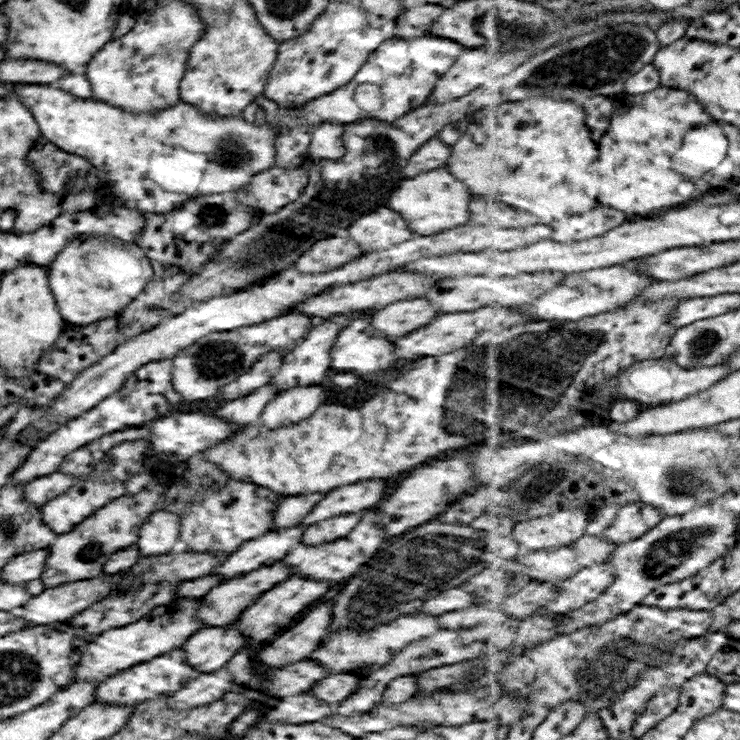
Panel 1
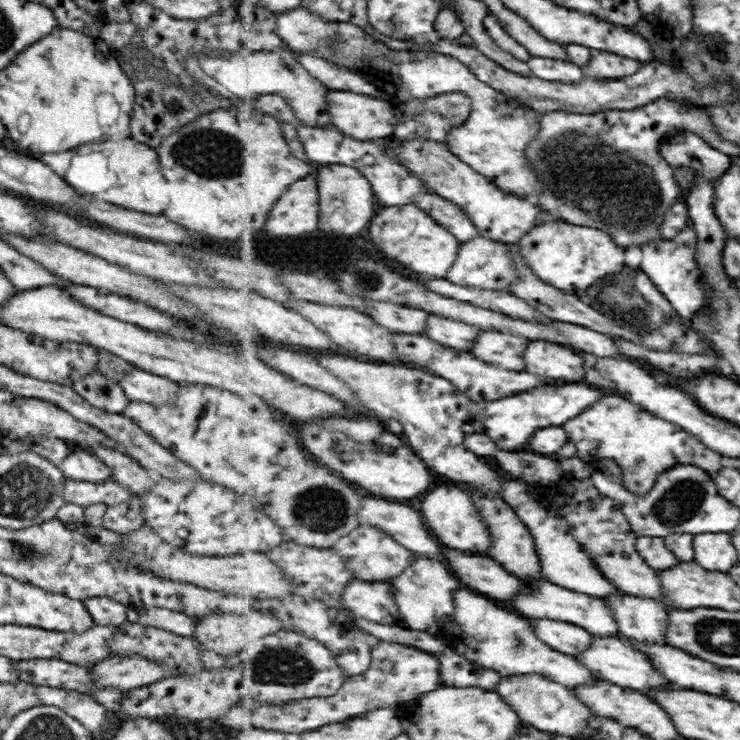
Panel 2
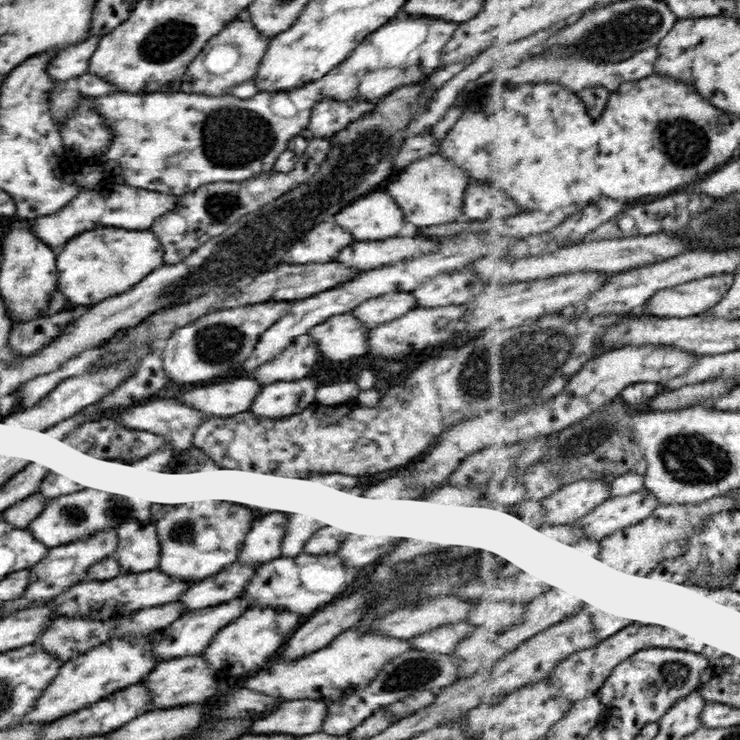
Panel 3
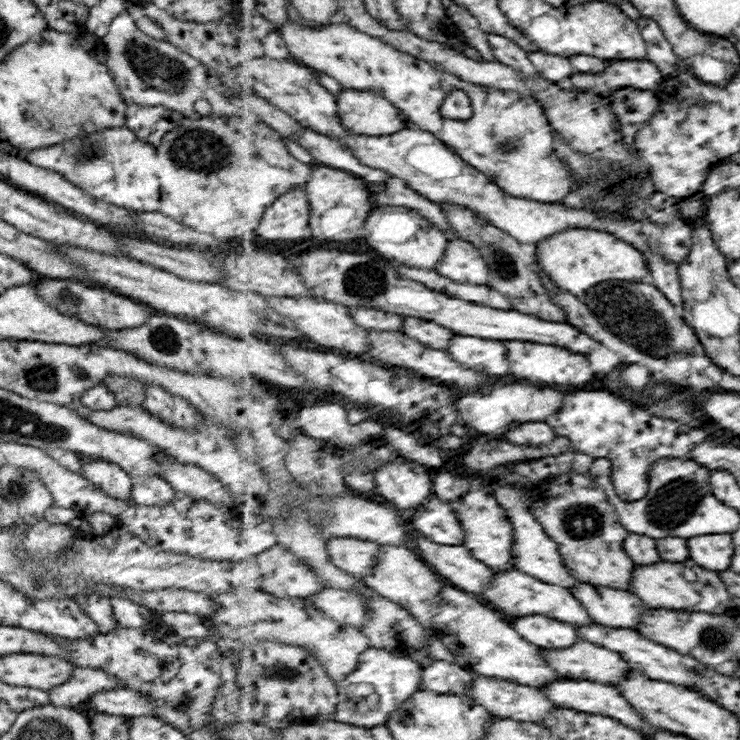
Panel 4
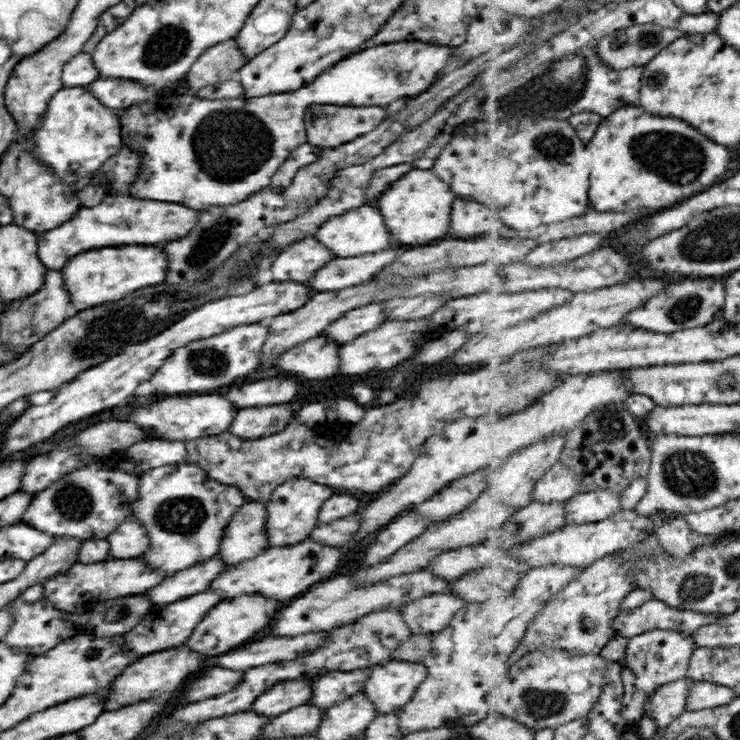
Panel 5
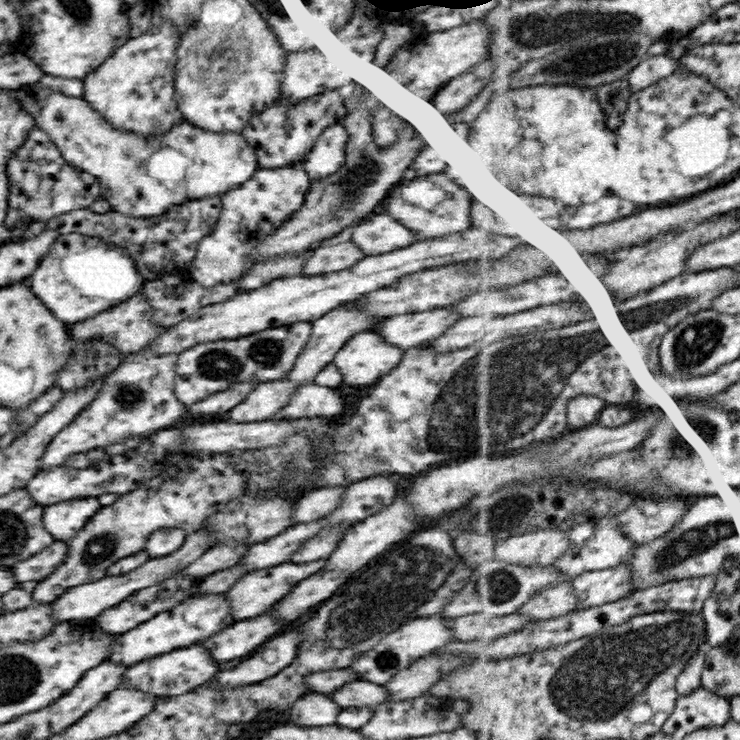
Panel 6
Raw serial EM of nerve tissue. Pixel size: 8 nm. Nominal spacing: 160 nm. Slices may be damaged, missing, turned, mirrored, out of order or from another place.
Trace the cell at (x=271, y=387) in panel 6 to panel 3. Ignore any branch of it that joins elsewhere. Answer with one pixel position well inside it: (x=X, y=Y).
(x=220, y=401)

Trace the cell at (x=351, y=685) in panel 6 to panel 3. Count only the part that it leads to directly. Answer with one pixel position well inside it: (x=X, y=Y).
(x=303, y=717)

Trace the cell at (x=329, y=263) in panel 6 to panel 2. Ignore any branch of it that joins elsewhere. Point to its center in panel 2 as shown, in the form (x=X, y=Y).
(x=483, y=263)

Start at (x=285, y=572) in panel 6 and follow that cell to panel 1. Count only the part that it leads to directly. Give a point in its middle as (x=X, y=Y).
(x=223, y=604)

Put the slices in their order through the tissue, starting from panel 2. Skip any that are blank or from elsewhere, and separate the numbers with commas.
2, 4, 5, 3, 1, 6

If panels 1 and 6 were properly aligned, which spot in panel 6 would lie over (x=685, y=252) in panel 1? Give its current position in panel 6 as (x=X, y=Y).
(x=693, y=245)

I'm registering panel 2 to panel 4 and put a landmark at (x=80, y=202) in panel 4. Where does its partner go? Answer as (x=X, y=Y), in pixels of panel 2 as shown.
(x=80, y=202)

